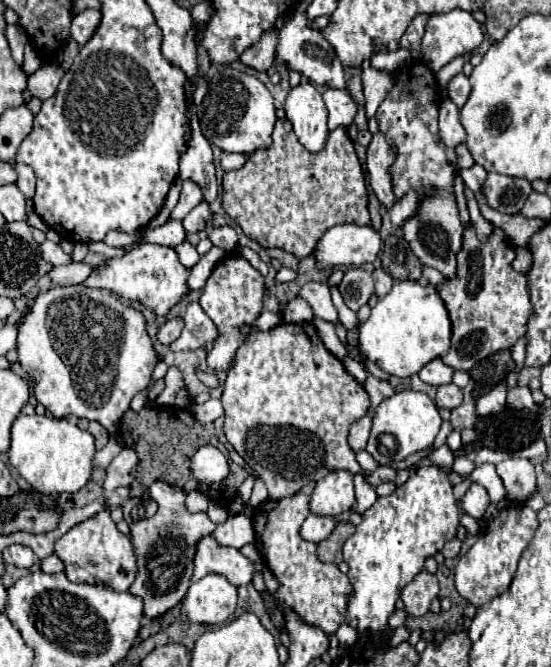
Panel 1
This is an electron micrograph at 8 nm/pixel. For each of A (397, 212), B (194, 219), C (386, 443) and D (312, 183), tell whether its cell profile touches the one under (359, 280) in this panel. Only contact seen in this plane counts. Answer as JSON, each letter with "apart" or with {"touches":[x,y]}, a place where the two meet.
{"A":"apart","B":"apart","C":"apart","D":"apart"}

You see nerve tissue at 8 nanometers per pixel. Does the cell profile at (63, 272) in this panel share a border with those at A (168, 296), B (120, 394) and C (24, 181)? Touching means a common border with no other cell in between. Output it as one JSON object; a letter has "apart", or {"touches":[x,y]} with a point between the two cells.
{"A":{"touches":[88,275]},"B":{"touches":[67,285]},"C":"apart"}

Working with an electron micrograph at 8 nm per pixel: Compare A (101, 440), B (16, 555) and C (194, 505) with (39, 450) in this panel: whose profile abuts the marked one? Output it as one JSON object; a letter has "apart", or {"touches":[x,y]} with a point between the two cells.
{"A":{"touches":[88,432]},"B":"apart","C":"apart"}

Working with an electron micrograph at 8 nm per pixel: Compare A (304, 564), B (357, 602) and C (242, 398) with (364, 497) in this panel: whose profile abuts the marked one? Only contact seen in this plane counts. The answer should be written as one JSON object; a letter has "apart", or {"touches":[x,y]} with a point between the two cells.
{"A":"apart","B":{"touches":[369,506]},"C":{"touches":[360,474]}}

